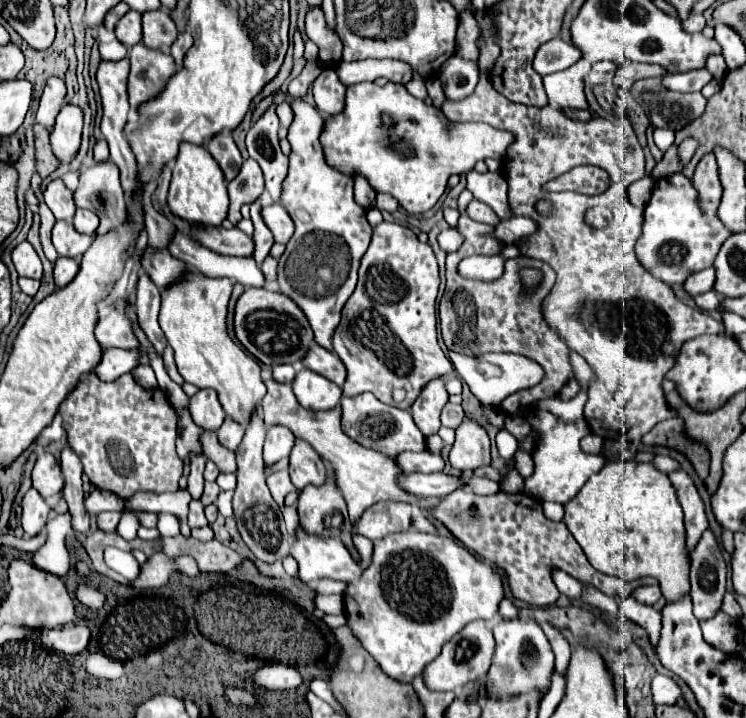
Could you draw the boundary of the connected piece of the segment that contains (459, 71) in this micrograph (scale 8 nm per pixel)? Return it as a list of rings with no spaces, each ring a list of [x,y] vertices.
[[[451,56],[443,68],[439,70],[439,78],[443,82],[443,92],[447,100],[463,100],[471,96],[475,90],[475,84],[479,82],[481,70],[477,60],[463,60],[461,56]]]

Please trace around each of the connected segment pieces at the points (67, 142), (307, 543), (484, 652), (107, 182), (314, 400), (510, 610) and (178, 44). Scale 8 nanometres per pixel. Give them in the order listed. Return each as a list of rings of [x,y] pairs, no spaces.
[[[65,104],[57,114],[53,132],[51,132],[51,148],[57,160],[69,164],[81,144],[81,130],[83,130],[83,114],[77,106]]]
[[[299,530],[291,554],[299,562],[299,580],[305,584],[315,584],[323,578],[351,584],[363,574],[361,564],[337,538],[307,536]]]
[[[475,620],[471,624],[467,624],[461,632],[457,632],[441,650],[441,654],[427,664],[427,668],[423,668],[423,682],[429,690],[435,692],[459,692],[459,688],[463,688],[463,684],[469,684],[471,680],[481,680],[489,666],[491,666],[491,658],[493,658],[493,650],[495,650],[495,640],[491,630],[485,628],[483,620]]]
[[[113,162],[93,164],[81,174],[75,192],[75,204],[97,212],[101,224],[97,234],[107,234],[111,228],[127,222],[127,200],[119,182],[119,168]]]
[[[305,368],[293,380],[293,392],[299,404],[307,410],[331,410],[341,400],[339,386]]]
[[[506,597],[500,602],[498,612],[504,619],[513,619],[518,617],[519,614],[517,607],[513,606],[513,602]]]
[[[189,32],[179,34],[179,36],[177,36],[177,40],[173,42],[173,46],[171,46],[171,56],[175,58],[175,62],[177,62],[177,66],[179,66],[179,68],[183,68],[183,58],[185,58],[187,50],[191,48],[191,44],[193,44],[193,38],[191,38],[191,34],[189,34]]]

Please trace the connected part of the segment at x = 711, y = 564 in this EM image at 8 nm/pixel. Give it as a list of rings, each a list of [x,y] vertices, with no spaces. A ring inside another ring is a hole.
[[[705,530],[691,554],[691,598],[697,620],[713,618],[723,604],[727,582],[727,564],[721,556],[719,542]]]

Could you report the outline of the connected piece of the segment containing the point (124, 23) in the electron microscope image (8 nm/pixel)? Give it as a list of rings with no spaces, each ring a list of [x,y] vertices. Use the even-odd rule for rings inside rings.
[[[135,10],[128,11],[115,26],[115,36],[127,48],[133,48],[142,40],[141,14]]]

